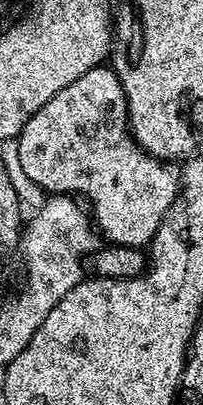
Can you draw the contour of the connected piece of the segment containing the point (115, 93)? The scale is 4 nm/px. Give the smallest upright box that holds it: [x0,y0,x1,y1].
[16,67,179,249]

